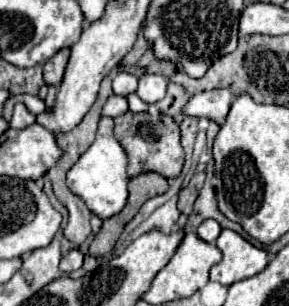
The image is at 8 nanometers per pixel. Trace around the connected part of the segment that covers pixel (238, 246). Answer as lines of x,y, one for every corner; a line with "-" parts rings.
222,230
216,246
222,250
222,260
210,270
210,280
220,284
234,284
262,272
268,264
268,252
256,248
234,230

